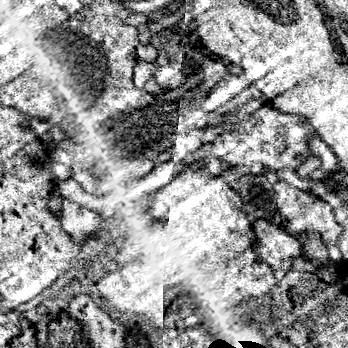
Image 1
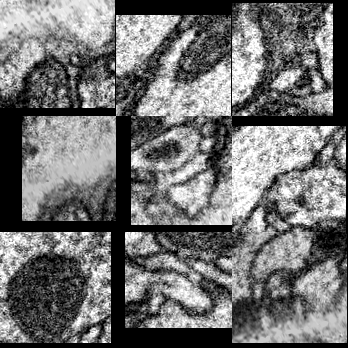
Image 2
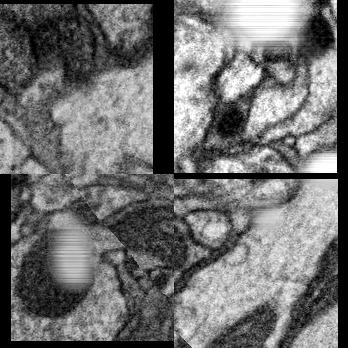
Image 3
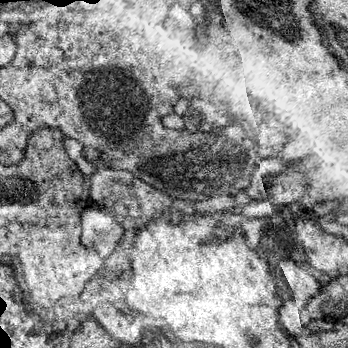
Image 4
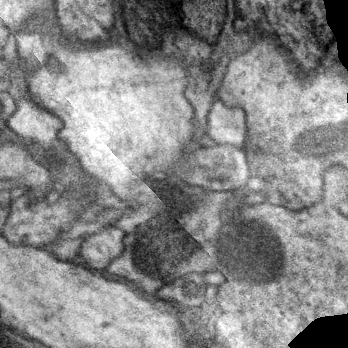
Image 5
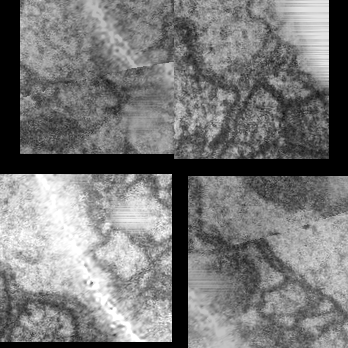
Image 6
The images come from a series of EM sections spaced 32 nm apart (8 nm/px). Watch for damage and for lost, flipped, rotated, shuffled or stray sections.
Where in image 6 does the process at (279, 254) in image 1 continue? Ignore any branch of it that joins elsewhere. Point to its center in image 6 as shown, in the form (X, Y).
(120, 252)

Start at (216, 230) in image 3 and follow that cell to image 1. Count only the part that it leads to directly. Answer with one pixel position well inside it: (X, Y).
(230, 93)

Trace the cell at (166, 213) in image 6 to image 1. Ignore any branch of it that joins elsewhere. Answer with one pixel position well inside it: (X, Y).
(301, 212)

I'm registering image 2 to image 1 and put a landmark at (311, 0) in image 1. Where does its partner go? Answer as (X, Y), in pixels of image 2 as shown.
(158, 62)

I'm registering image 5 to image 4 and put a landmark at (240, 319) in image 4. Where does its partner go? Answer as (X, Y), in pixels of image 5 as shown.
(69, 78)

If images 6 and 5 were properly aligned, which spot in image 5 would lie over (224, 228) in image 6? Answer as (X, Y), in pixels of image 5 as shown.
(156, 316)

